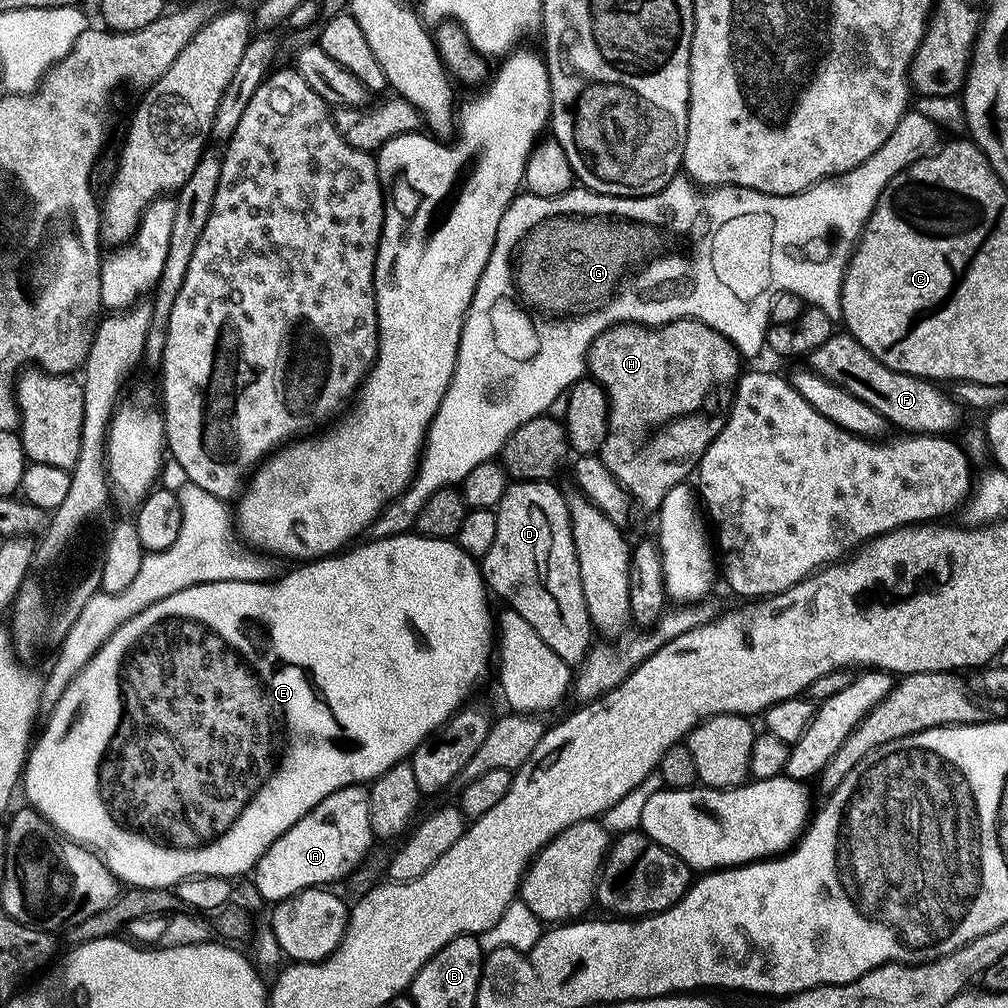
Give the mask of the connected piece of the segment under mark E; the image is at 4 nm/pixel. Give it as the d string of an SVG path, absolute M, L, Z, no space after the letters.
M401 534L372 538L369 541L369 544L364 544L361 548L352 546L339 554L301 563L299 566L293 567L296 569L289 576L284 576L281 580L274 581L273 584L270 584L271 582L256 583L254 581L210 581L206 584L193 584L189 588L178 590L177 593L154 602L142 610L140 614L130 618L129 621L122 622L114 630L112 636L93 654L84 668L66 686L65 693L58 698L57 704L47 713L48 721L44 724L44 733L41 736L39 733L35 737L24 765L22 786L24 782L25 798L45 816L43 819L57 833L67 836L68 839L74 840L78 844L83 844L86 848L91 848L104 861L106 867L112 871L121 885L132 884L128 886L136 890L148 890L144 888L168 888L168 890L172 890L175 889L177 884L181 884L183 880L191 876L237 878L236 876L242 875L243 872L251 873L265 850L278 837L286 834L286 830L290 830L290 826L294 826L294 822L298 822L298 818L302 818L310 809L318 806L318 802L322 802L322 798L326 798L343 788L349 788L352 784L367 785L369 782L377 780L386 770L390 770L390 766L411 757L422 741L433 735L436 729L441 728L454 713L461 711L462 705L465 703L463 700L471 694L472 687L487 674L488 659L491 656L493 659L494 656L494 612L492 616L492 608L488 605L490 592L485 585L484 577L481 575L481 565L452 540L435 540L419 534Z

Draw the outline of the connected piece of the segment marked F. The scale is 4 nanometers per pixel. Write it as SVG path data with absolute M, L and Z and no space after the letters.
M847 330L833 331L832 336L826 338L826 342L822 346L818 346L818 350L810 353L810 367L819 376L825 376L830 382L834 382L845 388L850 394L854 394L854 398L858 398L869 404L874 410L878 410L878 414L882 414L882 418L886 418L893 429L900 428L896 430L901 433L942 436L955 433L961 427L961 405L947 391L944 393L940 389L943 387L937 386L933 381L925 380L922 376L911 376L905 372L890 370L890 366L878 362L878 358L874 358L874 354L870 354L870 350L866 350L866 346L859 344Z

